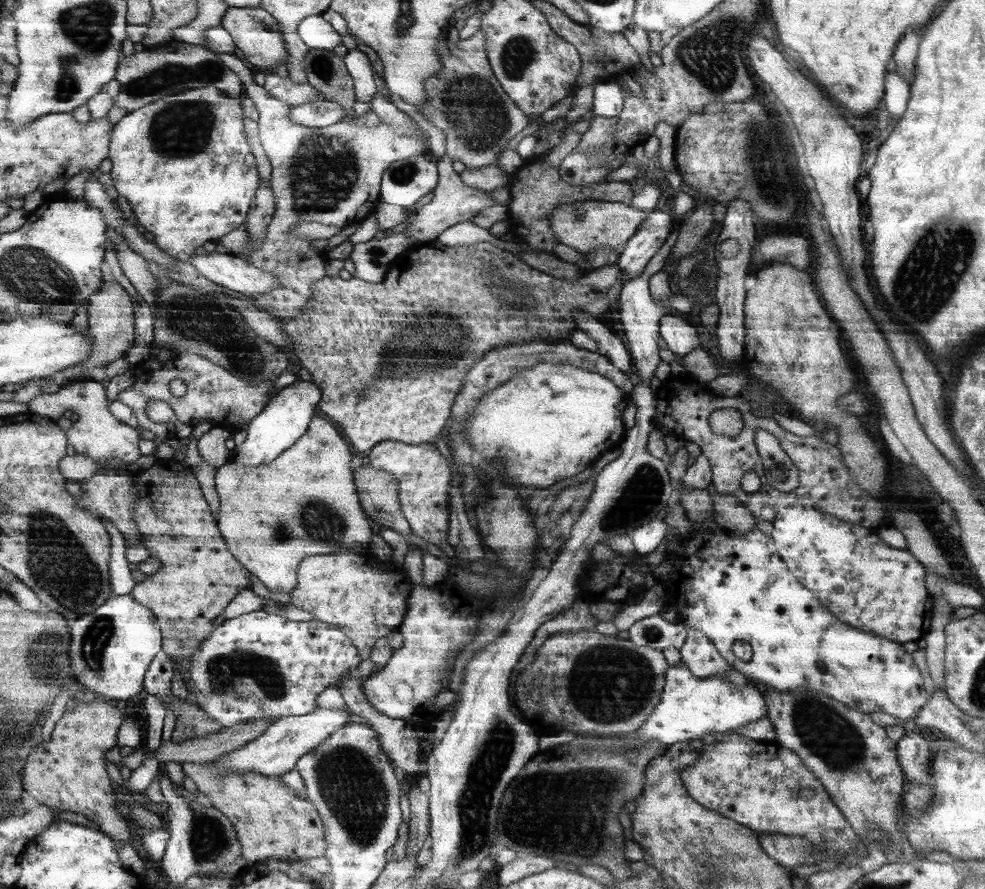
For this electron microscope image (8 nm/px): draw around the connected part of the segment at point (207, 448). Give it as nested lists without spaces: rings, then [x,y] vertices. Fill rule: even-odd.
[[[225,424],[211,426],[201,438],[199,438],[199,452],[207,464],[213,464],[217,468],[229,464],[233,460],[233,452],[227,446],[231,440],[231,428]]]

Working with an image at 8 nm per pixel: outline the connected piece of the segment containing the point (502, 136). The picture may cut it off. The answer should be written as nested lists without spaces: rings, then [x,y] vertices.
[[[479,28],[475,36],[463,42],[459,40],[457,44],[443,42],[439,52],[445,62],[443,70],[427,80],[427,104],[417,108],[417,112],[445,134],[445,154],[451,156],[451,160],[463,162],[469,170],[497,166],[499,156],[507,150],[509,142],[531,124],[531,118],[511,100],[503,84],[499,84],[487,54],[485,30]]]

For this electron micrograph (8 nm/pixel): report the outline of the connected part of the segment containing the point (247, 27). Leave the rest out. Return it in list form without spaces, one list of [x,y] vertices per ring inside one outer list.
[[[229,8],[227,16],[223,18],[223,26],[235,36],[239,50],[245,54],[245,58],[249,60],[249,64],[253,66],[255,72],[271,74],[271,72],[275,72],[275,68],[281,62],[285,62],[283,66],[287,66],[287,60],[291,54],[287,50],[287,42],[283,38],[281,24],[265,8]]]

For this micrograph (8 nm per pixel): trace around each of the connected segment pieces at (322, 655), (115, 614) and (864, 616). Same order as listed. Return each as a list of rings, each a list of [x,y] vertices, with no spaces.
[[[265,610],[249,612],[233,620],[225,620],[201,650],[193,656],[191,680],[187,682],[191,700],[209,712],[209,718],[219,720],[225,728],[259,720],[279,720],[287,716],[307,716],[319,708],[319,694],[327,688],[337,688],[345,674],[353,674],[363,664],[363,654],[345,630],[327,622],[291,622],[283,616]]]
[[[113,596],[103,606],[99,606],[95,614],[75,620],[71,626],[71,664],[75,668],[73,672],[77,674],[79,684],[85,688],[85,696],[87,694],[103,696],[105,700],[111,702],[131,700],[133,696],[145,690],[145,676],[155,658],[159,656],[159,652],[163,652],[163,648],[165,648],[165,638],[159,620],[151,610],[147,610],[147,606],[133,600],[133,596]]]
[[[781,508],[771,526],[783,564],[835,618],[893,642],[917,642],[927,634],[921,620],[933,600],[923,582],[923,566],[911,552],[887,546],[871,528],[841,522],[815,508]]]

